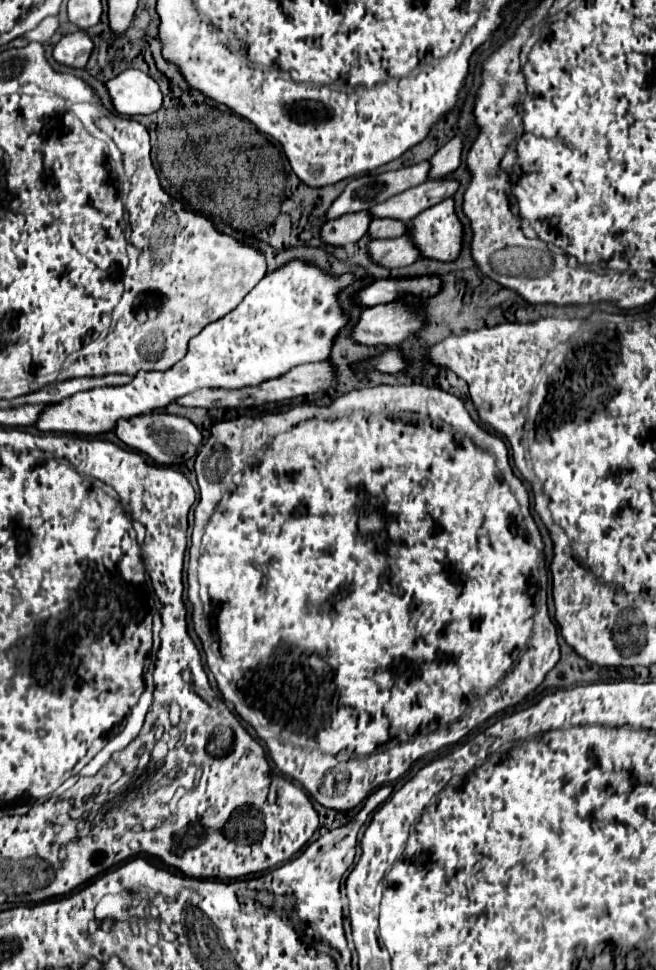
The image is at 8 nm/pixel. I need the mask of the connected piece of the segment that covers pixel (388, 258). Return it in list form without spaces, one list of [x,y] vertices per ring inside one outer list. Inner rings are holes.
[[[409,232],[401,238],[373,240],[369,244],[369,252],[377,264],[383,264],[387,268],[403,268],[421,258],[421,252],[417,252],[417,248],[413,246]]]

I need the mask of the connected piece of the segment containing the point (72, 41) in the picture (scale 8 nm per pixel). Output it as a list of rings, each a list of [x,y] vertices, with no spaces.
[[[77,30],[77,32],[63,36],[57,42],[57,46],[53,50],[53,58],[65,66],[85,68],[91,52],[93,52],[93,40],[89,38],[87,32]]]

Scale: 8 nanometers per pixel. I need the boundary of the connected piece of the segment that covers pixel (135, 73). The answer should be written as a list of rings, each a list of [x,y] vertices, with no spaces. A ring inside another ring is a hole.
[[[125,70],[107,82],[115,110],[125,116],[153,114],[159,110],[163,94],[159,84],[141,70]]]

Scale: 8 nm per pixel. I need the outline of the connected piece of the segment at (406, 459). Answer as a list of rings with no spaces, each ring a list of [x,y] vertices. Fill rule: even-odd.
[[[411,384],[411,386],[375,386],[375,388],[365,388],[365,390],[353,390],[353,392],[349,392],[349,394],[345,394],[345,396],[341,396],[341,398],[337,398],[337,400],[335,400],[335,402],[333,402],[333,404],[331,404],[331,406],[329,406],[329,408],[319,408],[319,406],[307,406],[307,404],[301,404],[301,406],[295,406],[295,408],[291,408],[291,410],[289,410],[289,412],[283,412],[283,414],[267,414],[267,416],[261,416],[261,418],[247,418],[247,416],[241,416],[241,418],[235,418],[235,420],[225,420],[225,422],[219,422],[219,424],[215,424],[215,426],[213,426],[213,428],[211,428],[211,436],[209,436],[209,438],[207,438],[207,440],[205,440],[205,444],[203,444],[203,448],[201,448],[201,450],[199,450],[199,454],[197,454],[197,456],[196,456],[196,459],[195,459],[195,465],[194,465],[194,471],[195,471],[195,473],[196,473],[196,477],[197,477],[197,482],[198,482],[198,485],[199,485],[199,490],[201,490],[201,496],[199,496],[199,499],[198,499],[198,502],[197,502],[197,505],[196,505],[196,508],[195,508],[195,511],[194,511],[194,524],[193,524],[193,531],[192,531],[192,537],[191,537],[191,550],[189,550],[189,552],[191,552],[191,558],[189,558],[189,570],[187,570],[187,580],[189,580],[189,600],[191,600],[191,602],[193,602],[193,620],[195,620],[195,632],[197,632],[197,634],[199,634],[199,638],[201,638],[201,642],[203,642],[203,650],[205,650],[205,654],[207,654],[207,666],[209,666],[209,670],[211,670],[211,672],[213,672],[213,676],[215,676],[215,680],[217,680],[217,686],[219,686],[219,692],[221,692],[221,694],[223,694],[223,698],[225,698],[225,700],[227,700],[227,702],[231,702],[231,704],[233,704],[233,706],[235,706],[235,710],[237,710],[237,714],[239,714],[239,716],[241,716],[241,718],[243,718],[243,720],[245,720],[245,722],[249,722],[249,724],[251,724],[251,726],[253,726],[253,728],[255,728],[255,732],[257,732],[257,736],[259,736],[259,738],[263,738],[263,740],[265,740],[265,744],[267,744],[267,748],[269,748],[269,754],[271,754],[271,758],[273,758],[273,760],[275,760],[275,764],[277,764],[277,768],[279,768],[279,770],[281,770],[281,772],[283,772],[283,774],[285,774],[285,776],[289,776],[289,778],[293,778],[293,780],[297,780],[297,782],[299,782],[299,784],[301,784],[301,786],[303,786],[303,788],[305,788],[305,790],[307,790],[307,792],[309,792],[309,794],[311,794],[311,796],[313,796],[313,798],[315,798],[315,800],[317,800],[317,802],[319,802],[319,804],[321,804],[321,806],[325,806],[325,808],[333,808],[333,810],[339,810],[339,812],[345,812],[345,810],[351,810],[351,808],[355,808],[355,806],[357,806],[357,804],[359,804],[359,802],[361,802],[361,800],[363,800],[363,798],[367,798],[367,796],[369,796],[369,794],[371,794],[371,792],[373,792],[373,790],[375,790],[375,788],[377,788],[377,786],[381,786],[381,784],[385,784],[385,782],[393,782],[393,780],[397,780],[397,778],[401,778],[401,776],[403,776],[403,774],[405,774],[405,772],[407,772],[407,770],[409,770],[409,768],[411,768],[411,764],[413,764],[413,762],[415,762],[415,760],[419,760],[419,758],[423,758],[423,756],[425,756],[425,754],[429,754],[429,752],[435,752],[435,750],[439,750],[439,748],[443,748],[443,746],[449,746],[449,744],[455,744],[455,742],[459,742],[459,740],[461,740],[461,738],[463,738],[463,736],[467,736],[467,734],[469,734],[469,732],[471,732],[471,730],[473,730],[473,728],[475,728],[475,726],[477,726],[477,724],[481,724],[481,722],[485,722],[485,720],[487,720],[487,718],[491,718],[491,716],[493,716],[493,714],[495,714],[495,712],[499,712],[499,710],[505,710],[505,708],[509,708],[509,706],[515,706],[515,704],[517,704],[517,702],[521,702],[521,700],[523,700],[523,698],[525,698],[525,696],[527,696],[527,694],[529,694],[529,692],[533,692],[533,690],[535,690],[535,688],[537,688],[537,686],[539,686],[539,684],[541,684],[541,682],[543,682],[543,680],[545,680],[545,676],[547,676],[547,672],[549,672],[549,670],[551,670],[551,668],[553,668],[553,666],[555,666],[555,664],[557,664],[557,662],[559,662],[559,644],[557,644],[557,626],[555,626],[555,624],[553,624],[553,622],[551,622],[551,620],[549,620],[549,616],[547,616],[547,570],[545,570],[545,564],[543,564],[543,542],[541,542],[541,534],[539,534],[539,530],[537,530],[537,526],[535,526],[535,522],[533,522],[533,518],[531,518],[531,514],[530,514],[530,509],[529,509],[529,508],[530,508],[530,502],[529,502],[529,491],[528,491],[528,488],[527,488],[527,486],[526,486],[526,485],[525,485],[525,484],[524,484],[524,482],[521,482],[521,480],[517,480],[517,478],[515,478],[515,474],[513,474],[513,470],[511,470],[511,466],[509,466],[509,456],[507,456],[507,448],[505,448],[505,444],[503,444],[503,440],[501,440],[501,438],[499,438],[499,436],[493,436],[493,434],[489,434],[489,432],[485,432],[485,430],[483,430],[483,428],[481,428],[481,426],[479,426],[479,424],[477,424],[477,422],[475,422],[475,420],[473,420],[473,418],[469,418],[469,412],[467,412],[467,408],[465,408],[465,403],[464,403],[464,402],[463,402],[463,401],[462,401],[462,400],[461,400],[461,399],[460,399],[460,398],[458,398],[458,397],[457,397],[457,396],[453,396],[453,394],[447,394],[447,392],[443,392],[443,390],[439,390],[439,388],[427,388],[427,386],[421,386],[421,384]],[[335,458],[337,458],[337,460],[339,460],[339,458],[341,458],[341,460],[339,460],[339,462],[341,462],[341,464],[343,464],[343,466],[339,466],[339,468],[337,468],[337,466],[327,466],[327,464],[331,464],[331,462],[333,462],[333,460],[335,460]],[[497,688],[499,688],[499,694],[495,694],[495,696],[487,696],[487,694],[489,694],[489,692],[491,692],[491,690],[497,690]]]

